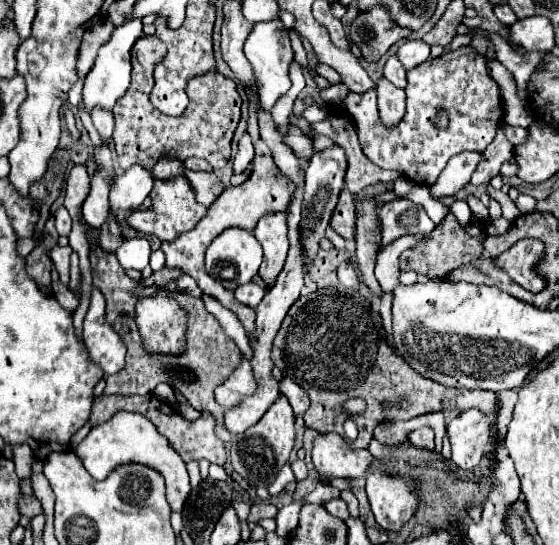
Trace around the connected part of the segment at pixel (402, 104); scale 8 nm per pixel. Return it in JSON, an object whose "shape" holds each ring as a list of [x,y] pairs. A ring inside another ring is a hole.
{"shape":[[[380,79],[376,85],[380,121],[386,127],[396,127],[406,113],[406,95],[402,89],[394,87],[388,79]]]}

